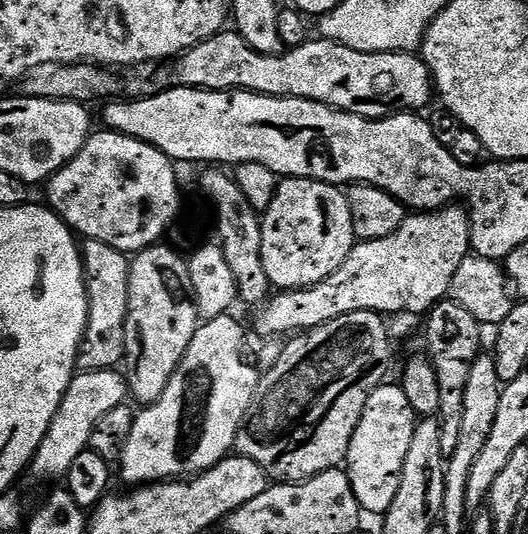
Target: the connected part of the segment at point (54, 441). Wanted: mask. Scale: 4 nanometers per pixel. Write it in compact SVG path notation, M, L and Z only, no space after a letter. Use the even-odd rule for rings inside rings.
M119 371L80 372L73 376L62 398L62 406L58 406L58 414L54 414L54 422L50 422L50 430L46 430L46 438L42 438L42 446L36 451L30 472L40 480L67 477L70 466L74 466L74 458L89 451L98 422L102 422L114 406L125 403L129 396L128 381Z

